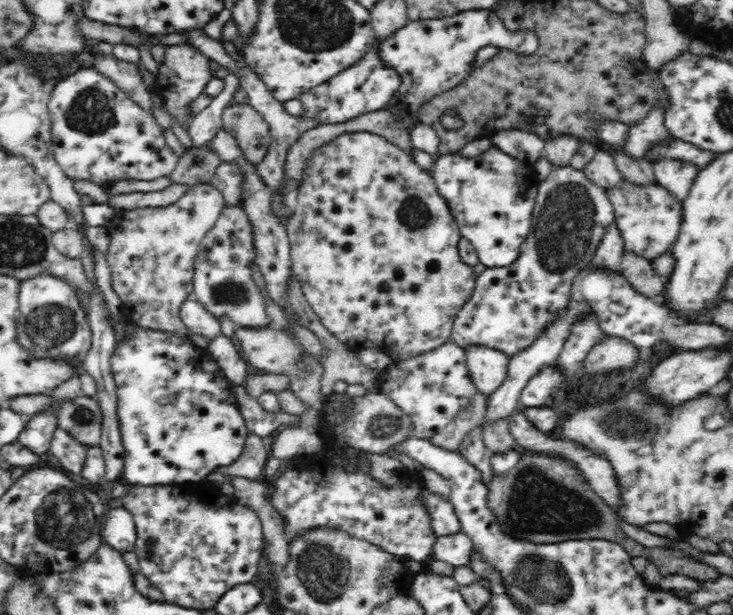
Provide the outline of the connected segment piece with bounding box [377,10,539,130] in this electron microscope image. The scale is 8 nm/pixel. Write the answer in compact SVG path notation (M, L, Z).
M462 11L456 16L448 16L443 20L418 20L410 22L407 26L400 28L388 39L381 40L377 46L378 59L386 67L394 68L401 77L401 86L383 110L393 113L400 118L408 130L419 120L418 112L422 106L432 101L438 94L446 92L446 89L455 87L461 83L473 70L472 61L479 48L483 46L495 46L501 50L514 51L522 55L531 55L536 52L539 46L539 37L532 30L511 30L506 29L502 21L490 12Z

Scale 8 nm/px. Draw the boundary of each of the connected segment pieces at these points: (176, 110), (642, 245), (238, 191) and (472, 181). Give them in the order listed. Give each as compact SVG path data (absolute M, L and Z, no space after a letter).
M185 43L166 46L164 60L159 62L156 82L167 88L164 95L166 110L184 129L187 127L186 124L191 123L192 118L188 114L188 106L198 96L203 95L205 84L213 77L210 61L210 58L200 53L194 45Z
M622 180L618 187L605 190L615 210L615 226L623 239L625 252L652 261L664 252L671 251L681 223L682 202L658 184L638 186Z
M221 161L214 176L210 178L210 183L220 189L225 205L240 204L244 179L238 161Z
M493 145L472 158L464 158L459 153L439 153L434 157L430 173L461 236L472 243L479 262L488 268L514 263L529 236L541 183L532 165Z

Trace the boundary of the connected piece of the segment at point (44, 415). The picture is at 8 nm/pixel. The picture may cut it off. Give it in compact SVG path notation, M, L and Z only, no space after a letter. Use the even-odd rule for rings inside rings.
M42 410L28 418L24 430L18 436L19 444L34 453L46 453L57 428L57 416L53 414L53 410Z

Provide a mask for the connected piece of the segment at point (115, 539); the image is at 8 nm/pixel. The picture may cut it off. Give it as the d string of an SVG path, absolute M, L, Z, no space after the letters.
M123 507L111 509L106 514L102 530L103 542L121 553L136 550L136 527L133 515Z

